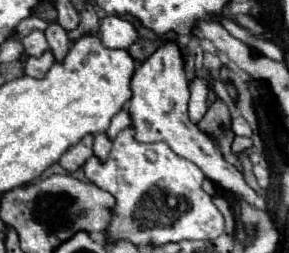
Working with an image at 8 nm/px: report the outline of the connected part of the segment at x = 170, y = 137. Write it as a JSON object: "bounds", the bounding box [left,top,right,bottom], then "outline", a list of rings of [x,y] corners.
{"bounds":[130,42,258,206],"outline":[[[174,42],[162,46],[152,54],[144,64],[140,64],[132,76],[132,98],[130,98],[130,120],[134,138],[138,142],[166,142],[178,156],[194,162],[206,178],[216,182],[220,188],[232,192],[238,198],[244,198],[254,206],[254,200],[258,198],[256,192],[244,182],[242,174],[228,164],[218,146],[196,126],[188,120],[188,80],[184,76],[184,60]]]}

